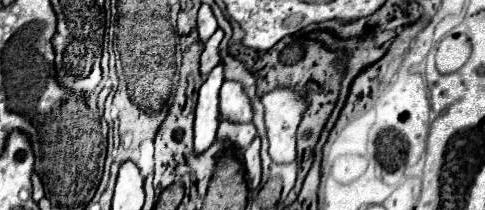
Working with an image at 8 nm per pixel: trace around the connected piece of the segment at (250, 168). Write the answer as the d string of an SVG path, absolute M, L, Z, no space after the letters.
M255 136L255 140L251 142L251 146L245 150L243 154L243 162L245 162L245 176L249 182L251 190L259 188L261 182L261 158L259 158L259 148L261 148L261 140L259 136Z

